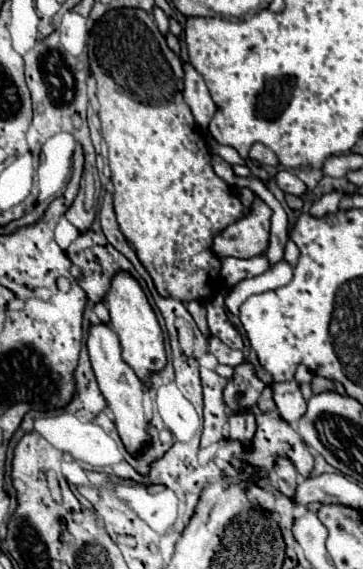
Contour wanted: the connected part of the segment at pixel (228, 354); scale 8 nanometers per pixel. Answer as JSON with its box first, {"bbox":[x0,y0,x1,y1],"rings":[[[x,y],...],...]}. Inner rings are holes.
{"bbox":[209,335,245,367],"rings":[[[215,335],[209,337],[209,351],[219,359],[219,363],[229,365],[229,367],[237,367],[237,365],[241,365],[241,363],[245,361],[241,351],[229,349],[229,347],[227,347],[219,337],[215,337]]]}

